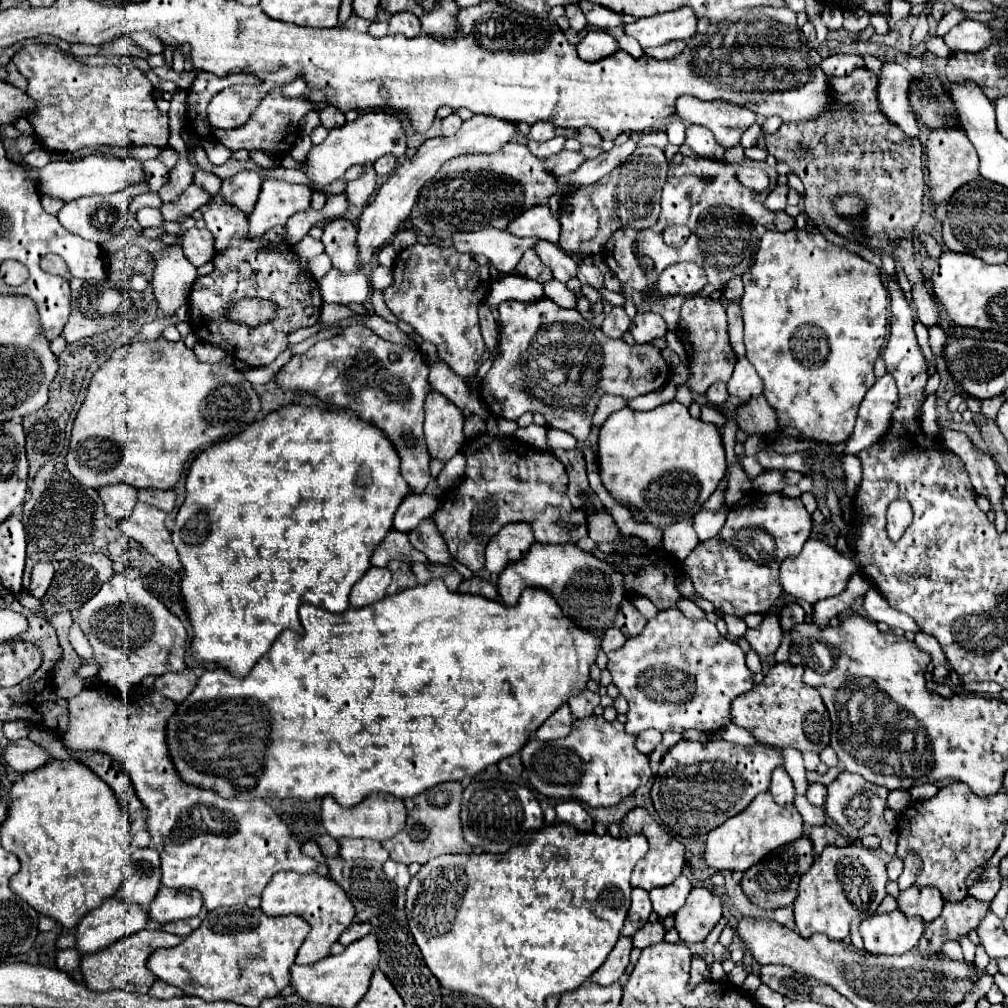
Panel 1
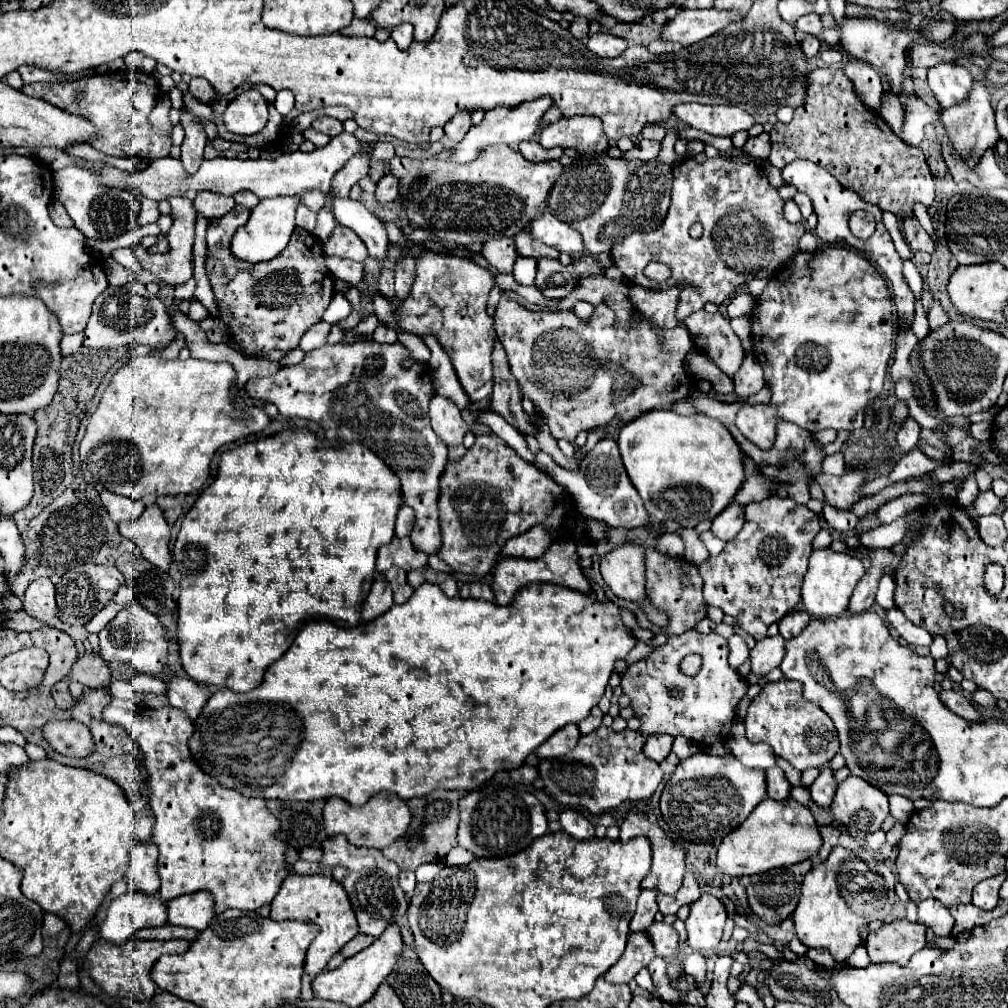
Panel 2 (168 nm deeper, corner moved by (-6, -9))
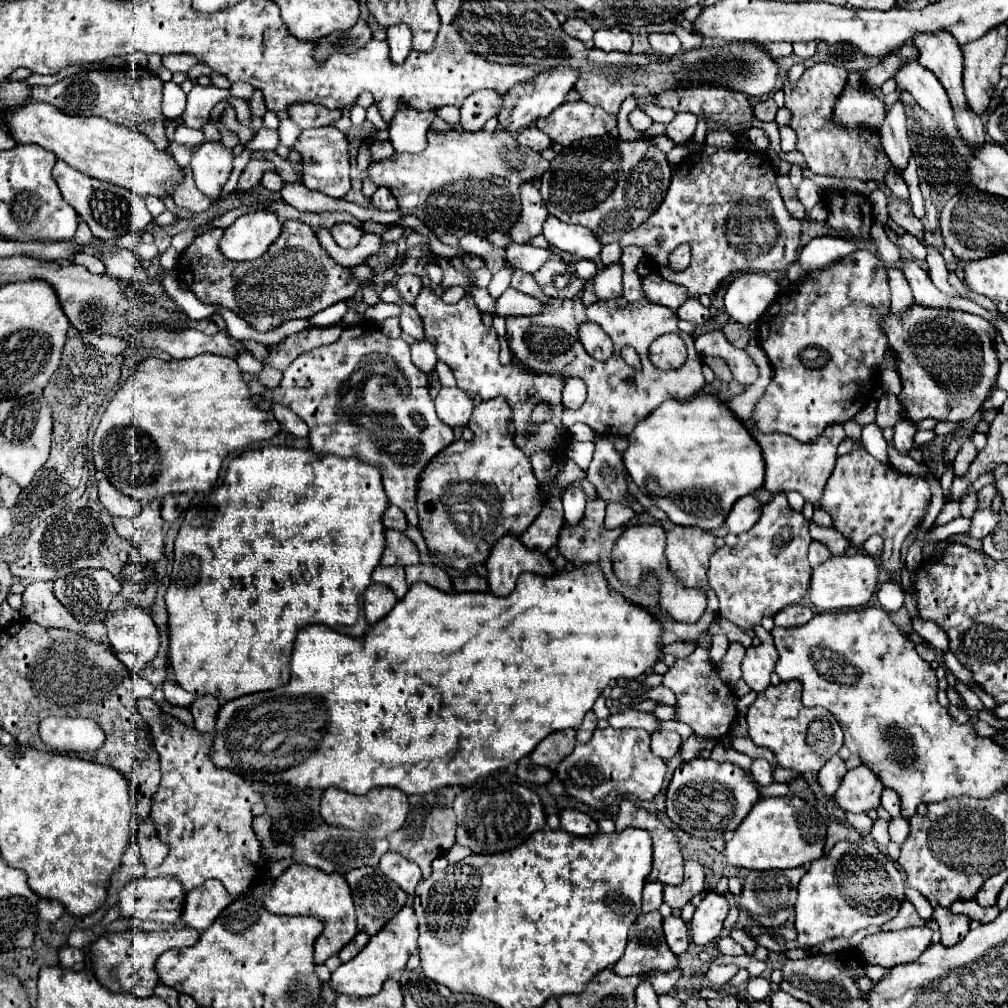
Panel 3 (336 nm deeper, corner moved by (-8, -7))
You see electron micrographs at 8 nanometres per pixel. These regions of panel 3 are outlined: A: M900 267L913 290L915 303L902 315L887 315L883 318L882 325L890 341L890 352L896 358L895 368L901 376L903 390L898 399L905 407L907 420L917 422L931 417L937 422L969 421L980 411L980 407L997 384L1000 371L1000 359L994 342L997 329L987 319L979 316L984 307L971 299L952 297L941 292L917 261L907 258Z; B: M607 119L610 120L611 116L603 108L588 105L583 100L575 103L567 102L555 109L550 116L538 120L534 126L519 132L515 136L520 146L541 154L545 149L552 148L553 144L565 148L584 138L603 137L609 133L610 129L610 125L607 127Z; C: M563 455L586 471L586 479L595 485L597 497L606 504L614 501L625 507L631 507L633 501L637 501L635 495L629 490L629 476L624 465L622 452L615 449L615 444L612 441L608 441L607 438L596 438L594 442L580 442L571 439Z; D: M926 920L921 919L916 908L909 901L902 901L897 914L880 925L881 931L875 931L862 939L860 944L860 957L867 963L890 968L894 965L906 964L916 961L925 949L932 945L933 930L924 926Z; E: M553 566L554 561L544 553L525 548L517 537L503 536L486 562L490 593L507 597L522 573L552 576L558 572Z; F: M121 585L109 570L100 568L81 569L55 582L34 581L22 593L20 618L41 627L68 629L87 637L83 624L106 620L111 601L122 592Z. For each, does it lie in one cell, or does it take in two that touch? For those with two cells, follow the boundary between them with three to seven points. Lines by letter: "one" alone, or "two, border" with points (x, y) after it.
A: two, border (915, 303), (932, 308), (959, 309), (978, 315)
B: two, border (534, 126), (544, 133), (554, 143)
C: two, border (594, 442), (591, 459), (585, 470)
D: two, border (923, 926), (915, 925), (894, 930), (881, 930)
E: one
F: two, border (54, 582), (54, 596), (82, 625)

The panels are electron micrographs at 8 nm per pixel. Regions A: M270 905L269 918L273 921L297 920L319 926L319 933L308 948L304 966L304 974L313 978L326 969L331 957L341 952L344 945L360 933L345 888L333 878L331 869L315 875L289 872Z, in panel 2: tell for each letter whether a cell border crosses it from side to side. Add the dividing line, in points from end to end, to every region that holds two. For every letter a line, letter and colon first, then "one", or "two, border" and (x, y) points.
A: one

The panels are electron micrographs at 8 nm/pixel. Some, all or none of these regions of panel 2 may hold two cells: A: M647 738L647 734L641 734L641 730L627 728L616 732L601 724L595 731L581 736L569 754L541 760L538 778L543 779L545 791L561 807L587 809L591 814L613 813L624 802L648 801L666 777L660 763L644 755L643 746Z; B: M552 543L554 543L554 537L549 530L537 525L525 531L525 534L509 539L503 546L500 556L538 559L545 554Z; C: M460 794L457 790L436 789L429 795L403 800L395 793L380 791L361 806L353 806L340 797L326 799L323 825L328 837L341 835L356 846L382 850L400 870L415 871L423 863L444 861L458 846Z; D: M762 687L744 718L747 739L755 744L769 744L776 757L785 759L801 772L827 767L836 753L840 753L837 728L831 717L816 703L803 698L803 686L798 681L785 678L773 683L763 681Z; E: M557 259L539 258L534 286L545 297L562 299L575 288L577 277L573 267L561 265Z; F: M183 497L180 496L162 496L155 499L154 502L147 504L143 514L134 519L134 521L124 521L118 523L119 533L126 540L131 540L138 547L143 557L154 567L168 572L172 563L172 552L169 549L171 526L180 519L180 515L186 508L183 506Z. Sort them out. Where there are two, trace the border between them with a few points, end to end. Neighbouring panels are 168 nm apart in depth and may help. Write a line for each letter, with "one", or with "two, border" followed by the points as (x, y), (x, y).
A: one
B: one
C: two, border (406, 800), (411, 815), (406, 830), (399, 838), (381, 849)
D: one
E: one
F: two, border (155, 502), (162, 515), (170, 527)

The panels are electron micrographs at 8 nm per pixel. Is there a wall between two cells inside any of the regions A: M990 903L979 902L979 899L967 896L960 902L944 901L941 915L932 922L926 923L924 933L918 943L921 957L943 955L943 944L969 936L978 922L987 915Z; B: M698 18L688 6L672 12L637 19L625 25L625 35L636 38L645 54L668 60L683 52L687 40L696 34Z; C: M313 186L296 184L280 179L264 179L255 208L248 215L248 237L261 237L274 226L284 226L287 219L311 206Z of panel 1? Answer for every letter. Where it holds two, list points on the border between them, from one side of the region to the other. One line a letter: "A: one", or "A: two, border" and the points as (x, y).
A: one
B: two, border (686, 40), (684, 38), (673, 39), (655, 47), (644, 48)
C: one

